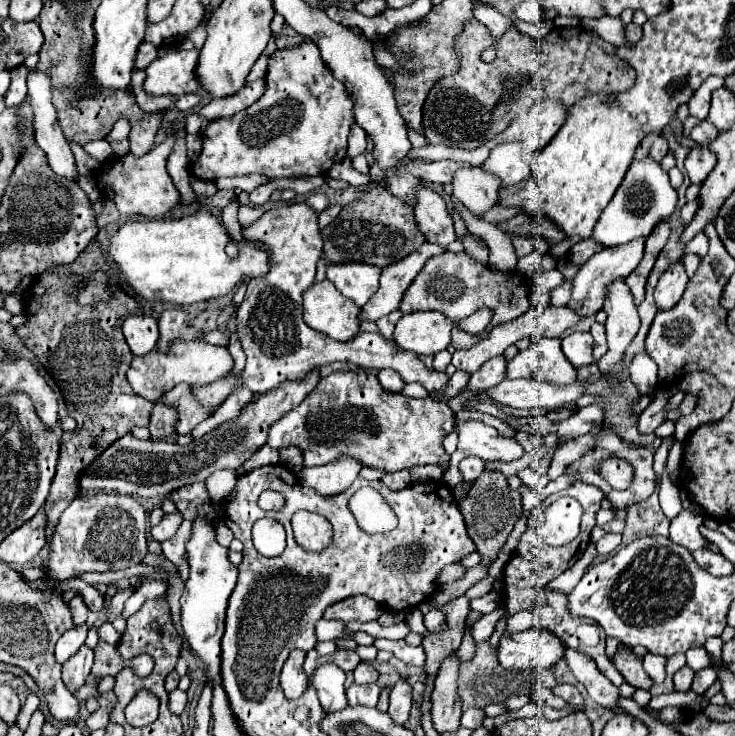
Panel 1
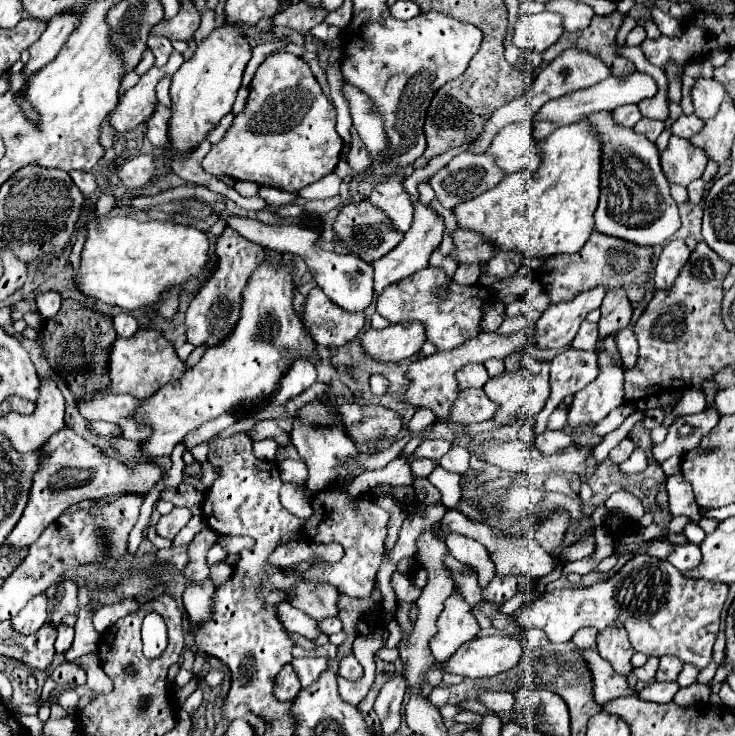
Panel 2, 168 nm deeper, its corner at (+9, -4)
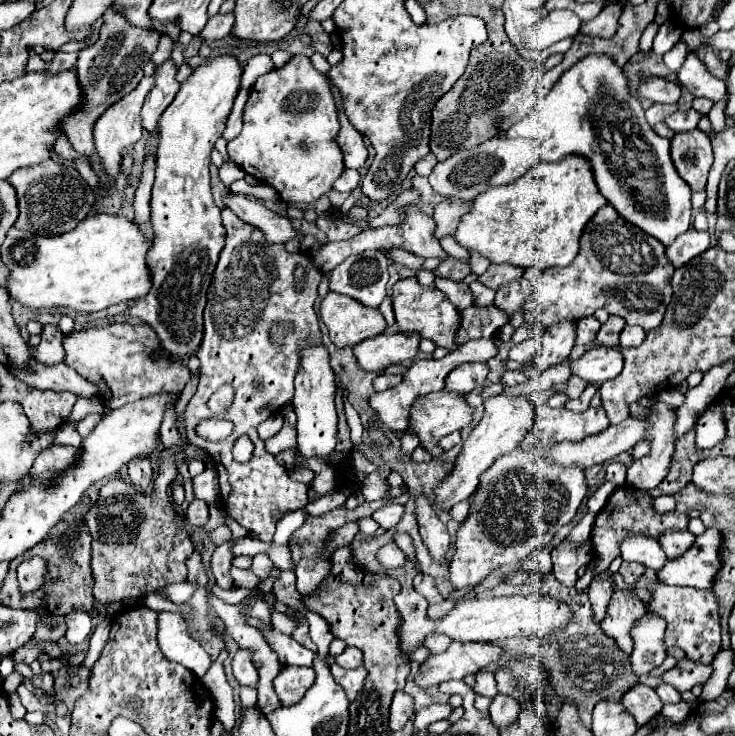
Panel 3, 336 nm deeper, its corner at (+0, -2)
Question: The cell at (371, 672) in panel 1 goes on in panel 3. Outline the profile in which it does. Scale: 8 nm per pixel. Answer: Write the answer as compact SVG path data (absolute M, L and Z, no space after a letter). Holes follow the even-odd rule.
M346 648L336 658L336 664L340 664L342 668L360 668L360 666L364 666L364 658L362 658L362 652L358 648Z

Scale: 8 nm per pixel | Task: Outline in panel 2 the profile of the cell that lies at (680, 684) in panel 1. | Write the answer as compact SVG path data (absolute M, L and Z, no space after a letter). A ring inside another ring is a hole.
M651 682L639 692L639 698L657 702L657 704L667 704L673 700L677 690L679 690L677 682Z

